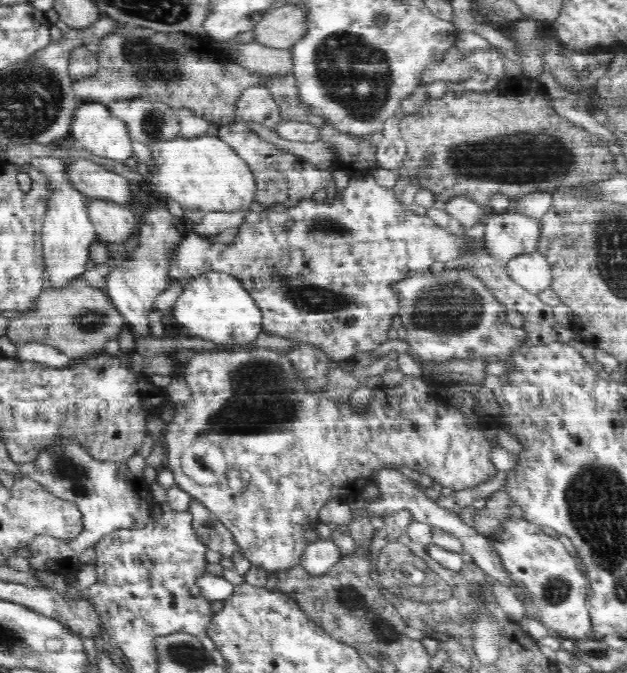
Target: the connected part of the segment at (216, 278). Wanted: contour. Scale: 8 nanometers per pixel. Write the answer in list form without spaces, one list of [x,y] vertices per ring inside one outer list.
[[[215,271],[187,281],[175,300],[171,320],[186,328],[188,334],[216,344],[246,345],[262,332],[262,313],[238,278]]]

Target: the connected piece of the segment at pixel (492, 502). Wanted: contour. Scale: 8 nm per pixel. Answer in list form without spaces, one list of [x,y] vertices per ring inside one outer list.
[[[499,491],[492,494],[484,500],[482,510],[476,510],[474,513],[473,522],[476,531],[482,535],[492,535],[501,526],[502,520],[513,516],[510,506],[514,506],[513,501],[506,492]]]

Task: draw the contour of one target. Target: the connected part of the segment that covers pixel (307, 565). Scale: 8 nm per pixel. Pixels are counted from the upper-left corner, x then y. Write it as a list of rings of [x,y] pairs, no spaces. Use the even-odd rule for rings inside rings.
[[[331,538],[308,543],[301,556],[300,565],[310,574],[327,573],[340,559],[340,549]]]

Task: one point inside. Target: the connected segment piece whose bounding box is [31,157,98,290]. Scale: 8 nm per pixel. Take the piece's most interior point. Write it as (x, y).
(67, 232)

